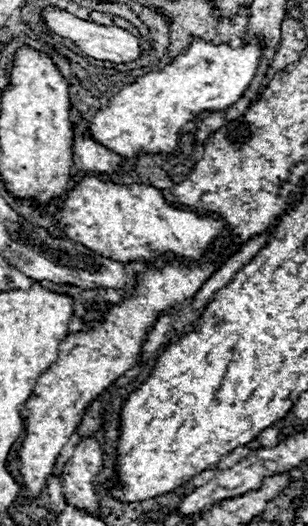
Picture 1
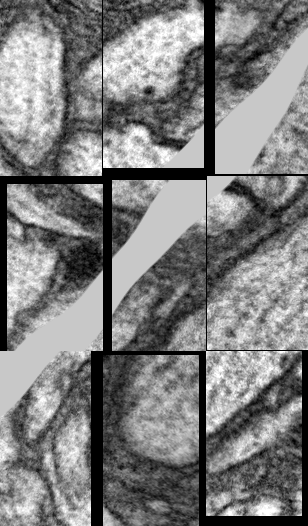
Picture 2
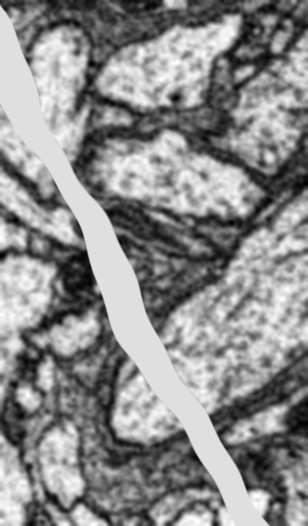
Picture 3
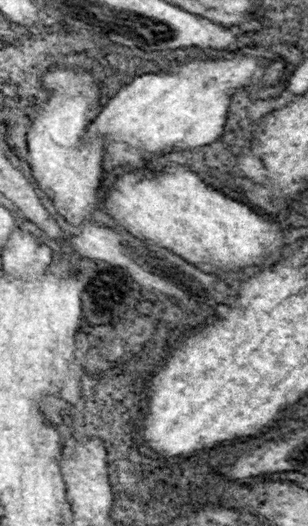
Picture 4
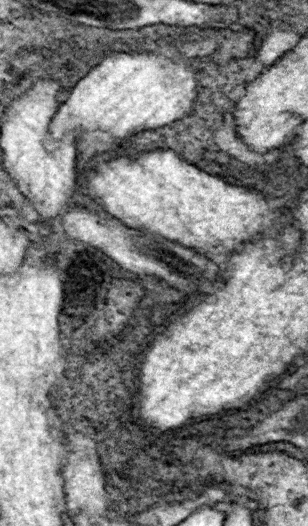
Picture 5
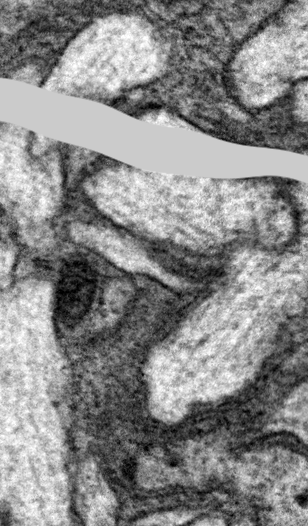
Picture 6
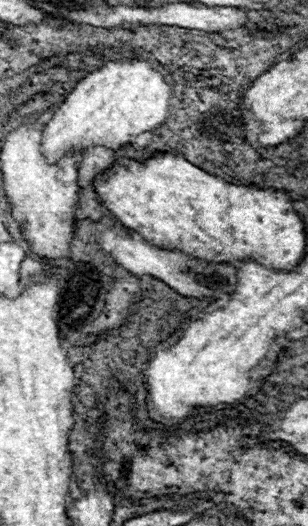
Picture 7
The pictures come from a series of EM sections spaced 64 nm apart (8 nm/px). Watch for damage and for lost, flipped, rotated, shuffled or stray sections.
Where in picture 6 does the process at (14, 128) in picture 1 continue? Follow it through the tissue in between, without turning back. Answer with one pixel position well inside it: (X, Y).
(32, 193)

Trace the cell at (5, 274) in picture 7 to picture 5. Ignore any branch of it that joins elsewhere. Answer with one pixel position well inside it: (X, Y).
(4, 251)

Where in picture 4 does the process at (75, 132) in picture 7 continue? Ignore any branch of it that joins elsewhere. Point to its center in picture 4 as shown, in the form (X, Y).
(188, 110)

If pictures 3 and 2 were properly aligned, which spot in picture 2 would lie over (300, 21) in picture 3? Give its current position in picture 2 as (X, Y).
(291, 19)

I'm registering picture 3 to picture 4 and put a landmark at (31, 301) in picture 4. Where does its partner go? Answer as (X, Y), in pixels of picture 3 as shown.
(6, 289)

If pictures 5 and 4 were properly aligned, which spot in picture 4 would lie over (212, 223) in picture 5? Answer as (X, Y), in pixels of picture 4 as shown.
(234, 249)

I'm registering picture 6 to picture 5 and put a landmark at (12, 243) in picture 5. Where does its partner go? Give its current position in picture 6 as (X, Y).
(4, 248)

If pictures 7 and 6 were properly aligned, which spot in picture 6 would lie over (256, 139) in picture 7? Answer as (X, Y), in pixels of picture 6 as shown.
(247, 100)

